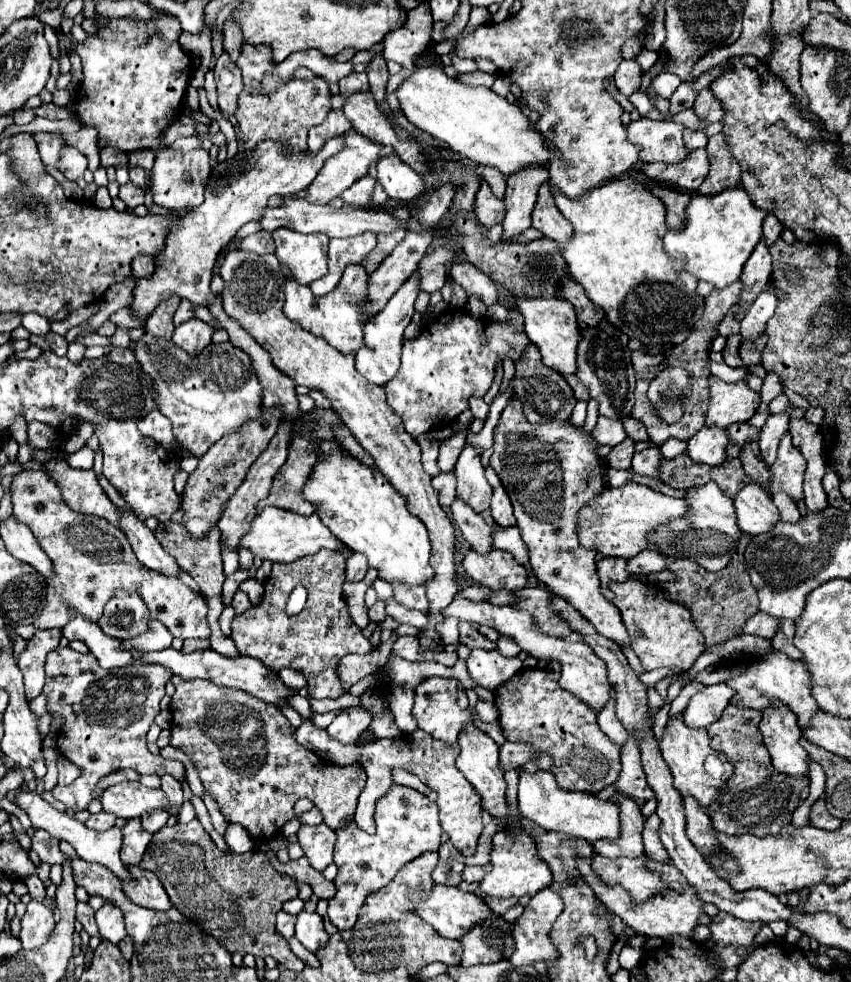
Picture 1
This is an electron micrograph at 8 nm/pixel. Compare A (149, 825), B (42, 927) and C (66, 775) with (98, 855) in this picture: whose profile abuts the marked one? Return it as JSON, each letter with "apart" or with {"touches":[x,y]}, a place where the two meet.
{"A":"apart","B":"apart","C":"apart"}

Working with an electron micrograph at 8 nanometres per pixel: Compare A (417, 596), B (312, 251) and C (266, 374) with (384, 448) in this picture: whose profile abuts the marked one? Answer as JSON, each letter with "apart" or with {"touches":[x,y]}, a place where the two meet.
{"A":{"touches":[426,598]},"B":{"touches":[277,259]},"C":{"touches":[257,341]}}

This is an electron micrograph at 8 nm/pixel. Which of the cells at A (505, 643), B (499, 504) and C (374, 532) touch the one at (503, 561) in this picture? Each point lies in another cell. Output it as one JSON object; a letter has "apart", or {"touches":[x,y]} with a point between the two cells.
{"A":"apart","B":"apart","C":"apart"}

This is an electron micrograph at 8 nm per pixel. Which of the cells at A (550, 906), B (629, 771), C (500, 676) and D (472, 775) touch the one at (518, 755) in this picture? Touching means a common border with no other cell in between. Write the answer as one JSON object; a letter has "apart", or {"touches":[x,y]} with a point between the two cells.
{"A":"apart","B":"apart","C":"apart","D":{"touches":[498,761]}}

